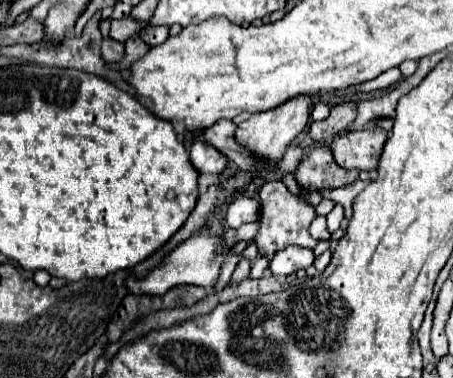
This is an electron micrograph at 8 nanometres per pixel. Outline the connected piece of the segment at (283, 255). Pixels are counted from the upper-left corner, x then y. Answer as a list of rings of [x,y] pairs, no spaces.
[[[288,246],[274,254],[270,270],[274,276],[288,276],[300,268],[308,268],[314,262],[314,252],[302,246]]]

